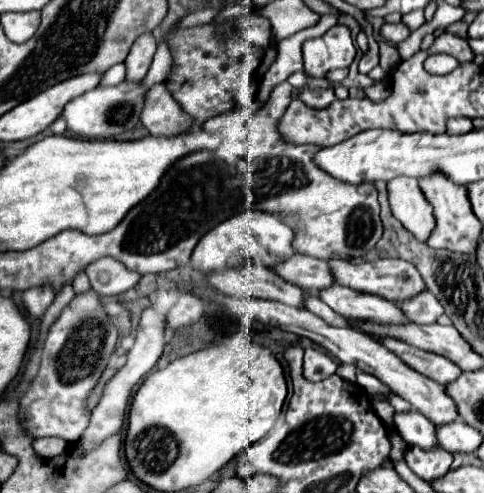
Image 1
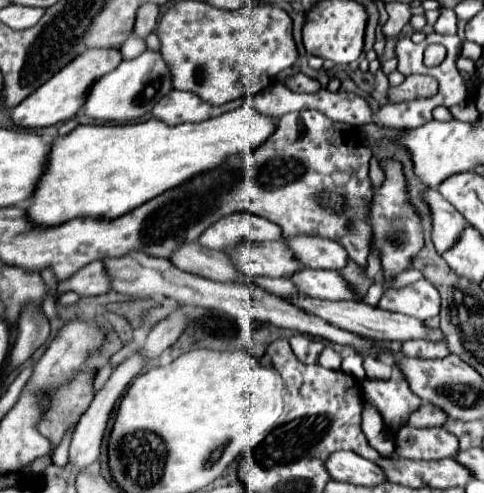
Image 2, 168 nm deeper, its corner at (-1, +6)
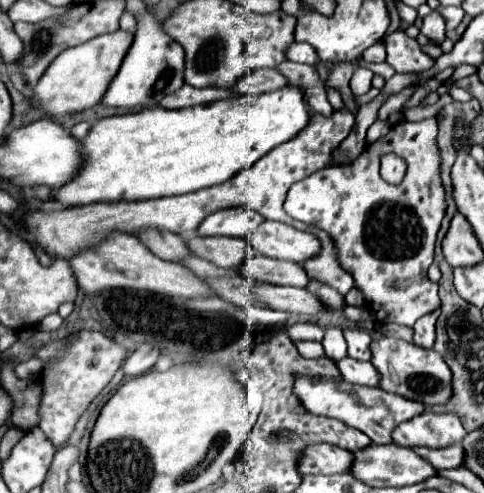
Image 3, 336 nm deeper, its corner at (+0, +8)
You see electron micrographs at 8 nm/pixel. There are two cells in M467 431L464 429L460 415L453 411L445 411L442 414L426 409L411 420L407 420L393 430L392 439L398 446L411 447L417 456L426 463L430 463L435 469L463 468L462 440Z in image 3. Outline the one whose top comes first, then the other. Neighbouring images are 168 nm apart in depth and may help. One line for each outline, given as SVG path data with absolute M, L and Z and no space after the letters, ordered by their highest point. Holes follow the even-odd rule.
M426 409L393 430L392 439L398 446L447 448L462 443L467 431L460 415L453 411L442 414Z
M461 443L447 448L427 448L424 446L411 446L412 451L417 453L426 463L430 463L435 469L463 468L463 448Z

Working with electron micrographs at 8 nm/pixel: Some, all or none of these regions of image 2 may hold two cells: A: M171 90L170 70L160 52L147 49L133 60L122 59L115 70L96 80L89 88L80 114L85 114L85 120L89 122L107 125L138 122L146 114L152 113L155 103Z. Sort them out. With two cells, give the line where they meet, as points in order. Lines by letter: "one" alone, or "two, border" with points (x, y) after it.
A: one

